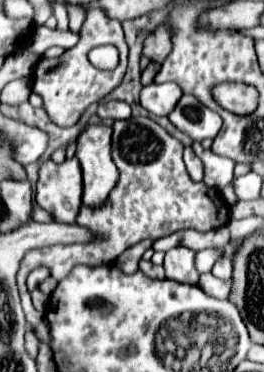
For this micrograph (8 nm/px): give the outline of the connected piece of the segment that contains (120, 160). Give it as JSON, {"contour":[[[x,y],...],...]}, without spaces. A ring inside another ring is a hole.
{"contour":[[[130,117],[130,119],[122,119],[122,121],[114,121],[112,125],[114,133],[112,133],[112,159],[120,171],[118,183],[116,187],[110,191],[108,199],[98,207],[88,207],[82,205],[80,213],[76,217],[76,225],[80,227],[88,227],[92,231],[92,235],[96,235],[96,239],[92,239],[92,243],[74,243],[74,245],[54,245],[54,247],[44,247],[44,249],[36,249],[36,251],[28,251],[26,257],[22,259],[22,267],[18,271],[18,289],[21,298],[21,305],[26,313],[26,319],[32,327],[32,331],[38,335],[40,341],[44,341],[46,345],[50,345],[50,325],[48,319],[44,317],[44,313],[36,311],[28,289],[26,289],[26,277],[32,269],[36,269],[38,265],[46,265],[50,269],[51,276],[61,281],[74,265],[90,265],[90,267],[98,267],[104,263],[114,263],[114,259],[118,259],[128,247],[132,247],[134,243],[142,241],[142,239],[160,239],[166,235],[172,235],[176,231],[182,229],[196,229],[196,231],[210,231],[210,229],[218,229],[224,227],[228,223],[228,205],[222,199],[216,189],[212,187],[204,187],[204,183],[194,183],[184,167],[182,161],[182,151],[184,145],[170,137],[156,121],[148,119],[148,117]]]}

